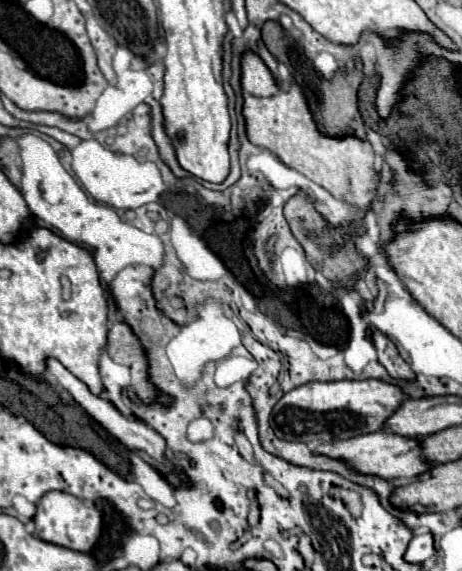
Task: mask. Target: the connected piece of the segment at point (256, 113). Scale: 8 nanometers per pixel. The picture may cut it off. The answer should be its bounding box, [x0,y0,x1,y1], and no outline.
[243,52,375,214]

